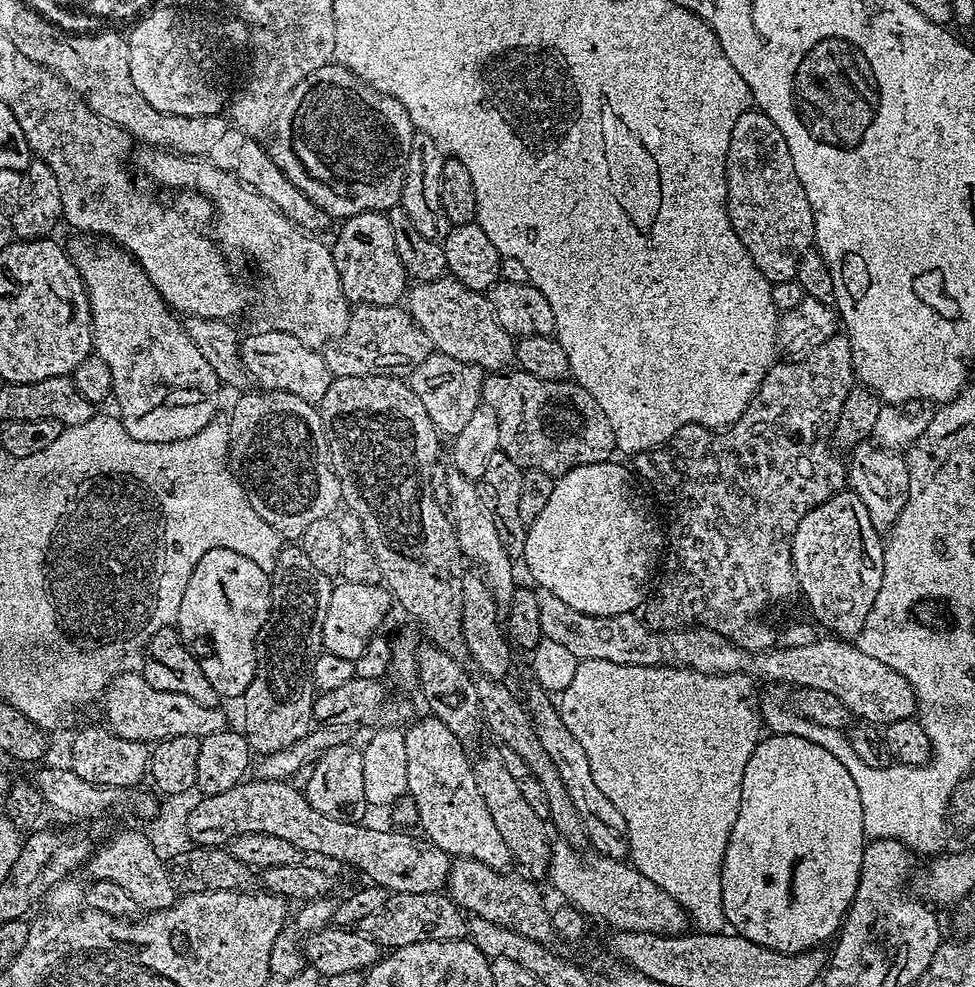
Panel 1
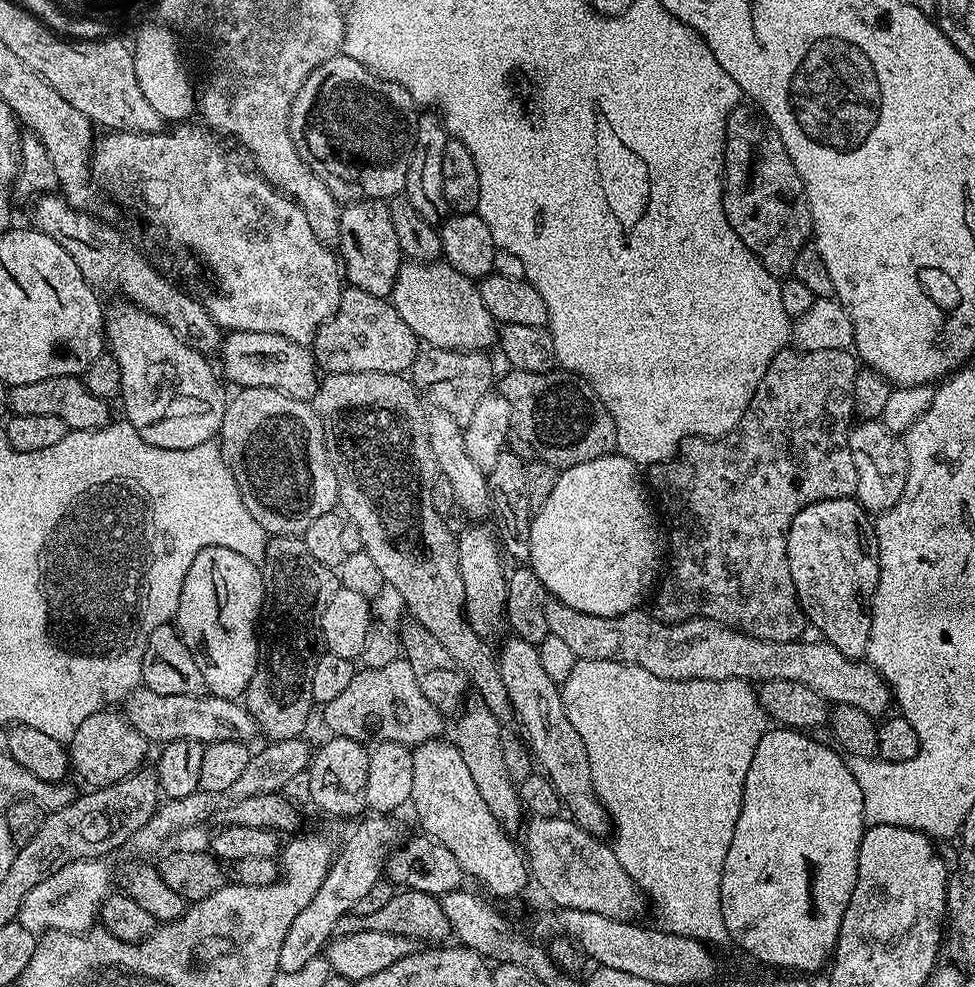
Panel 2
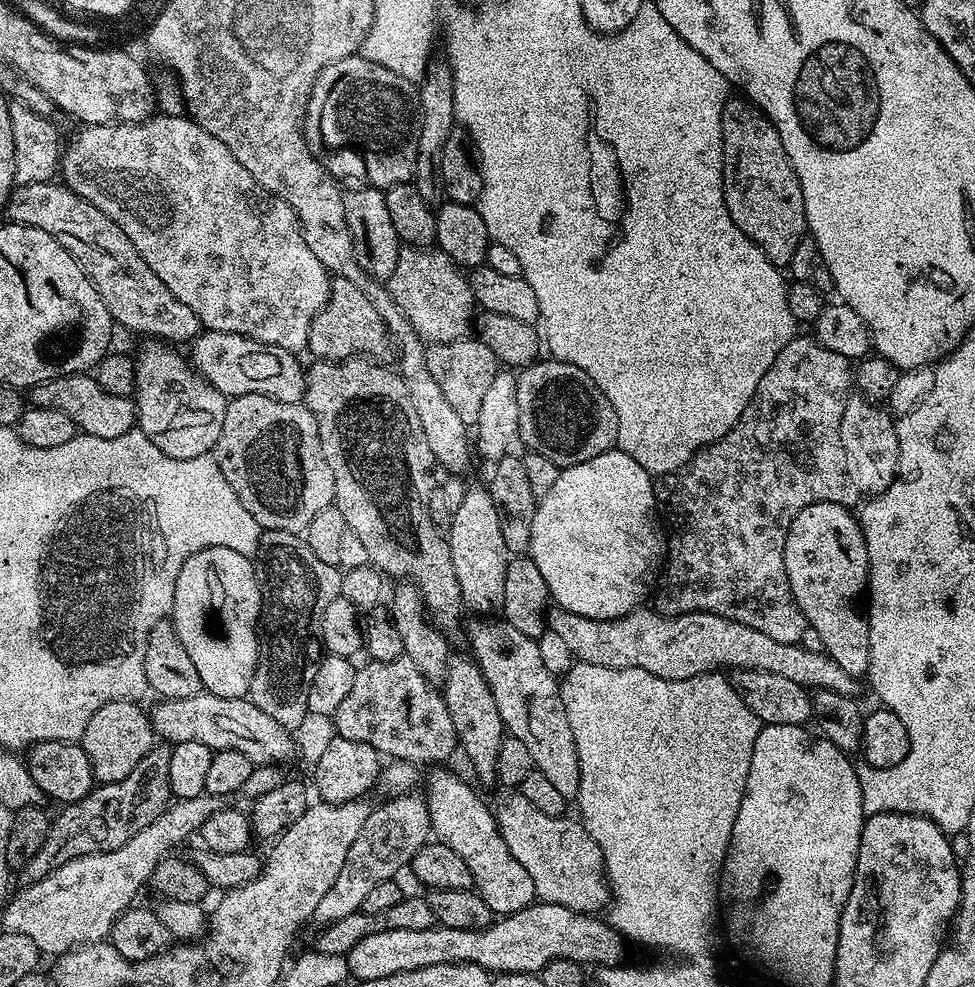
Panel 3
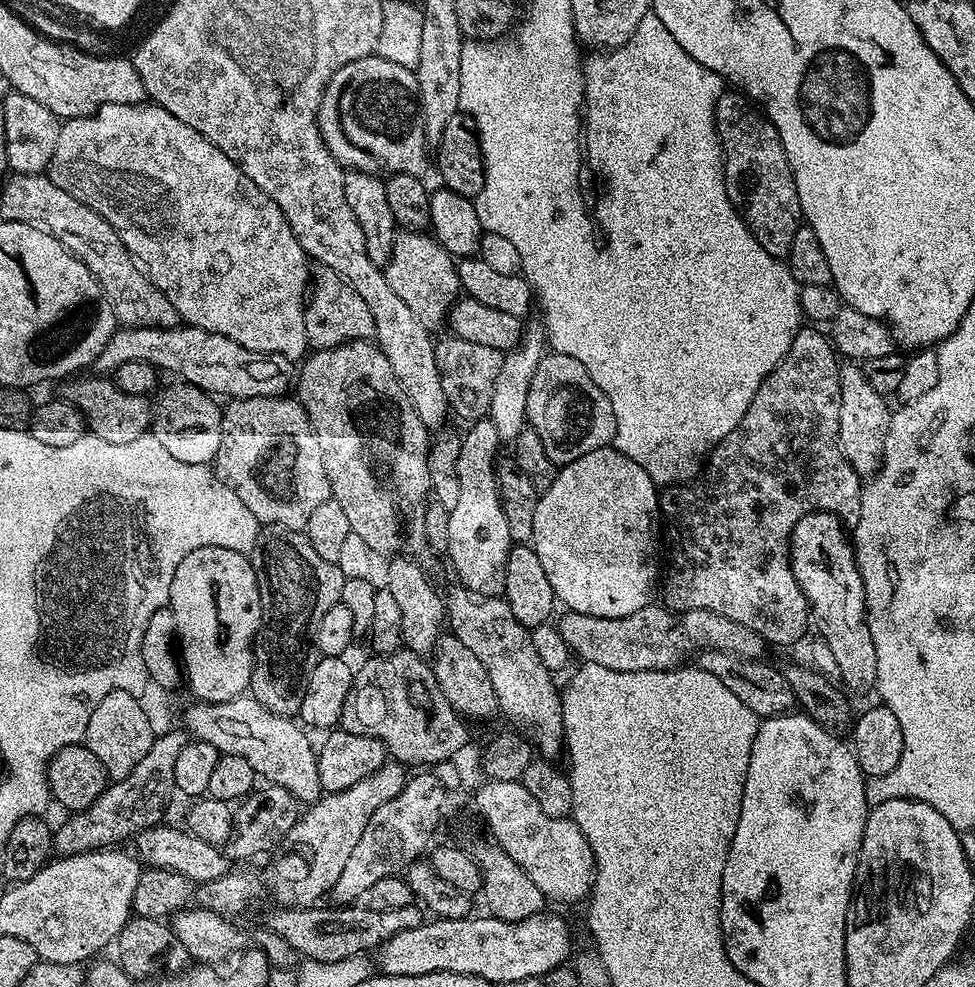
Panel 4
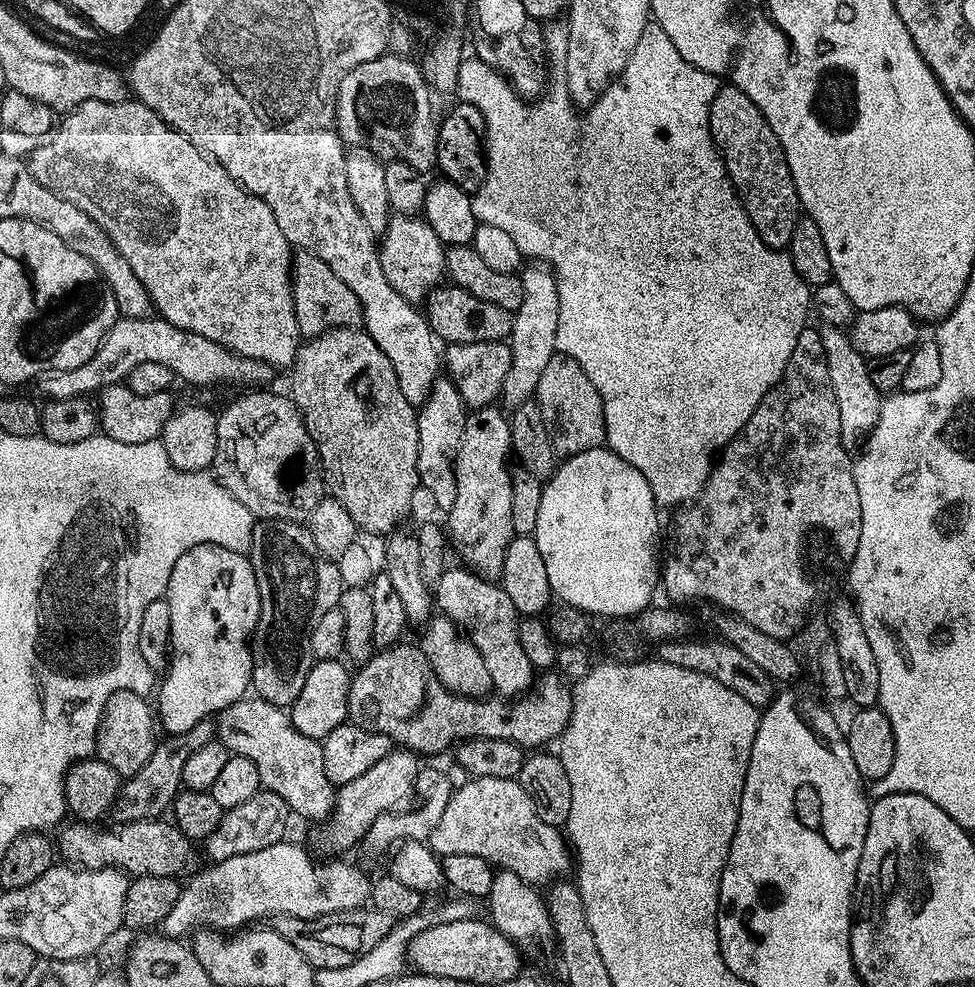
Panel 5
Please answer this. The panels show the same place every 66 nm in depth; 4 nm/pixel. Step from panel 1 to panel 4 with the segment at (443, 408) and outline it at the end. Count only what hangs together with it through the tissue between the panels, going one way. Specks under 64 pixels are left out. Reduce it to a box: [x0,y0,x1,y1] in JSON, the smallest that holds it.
[436,335,504,422]

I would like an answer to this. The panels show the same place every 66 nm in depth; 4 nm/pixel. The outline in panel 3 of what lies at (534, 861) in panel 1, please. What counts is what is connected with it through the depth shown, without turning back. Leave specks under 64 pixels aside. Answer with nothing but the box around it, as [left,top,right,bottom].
[442,659,506,785]

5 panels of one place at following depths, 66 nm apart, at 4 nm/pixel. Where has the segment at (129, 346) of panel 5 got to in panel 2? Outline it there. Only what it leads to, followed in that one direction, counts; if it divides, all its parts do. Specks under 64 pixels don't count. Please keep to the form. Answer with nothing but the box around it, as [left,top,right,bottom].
[222,332,321,401]

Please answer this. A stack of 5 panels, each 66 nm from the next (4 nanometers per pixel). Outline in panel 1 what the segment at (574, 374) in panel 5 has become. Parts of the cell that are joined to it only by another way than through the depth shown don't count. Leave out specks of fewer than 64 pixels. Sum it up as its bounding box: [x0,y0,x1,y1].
[480,371,617,478]

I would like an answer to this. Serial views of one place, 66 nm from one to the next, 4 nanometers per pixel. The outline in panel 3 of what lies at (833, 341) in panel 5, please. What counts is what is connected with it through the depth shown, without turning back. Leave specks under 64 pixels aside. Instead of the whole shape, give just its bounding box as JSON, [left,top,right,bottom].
[840,394,898,490]

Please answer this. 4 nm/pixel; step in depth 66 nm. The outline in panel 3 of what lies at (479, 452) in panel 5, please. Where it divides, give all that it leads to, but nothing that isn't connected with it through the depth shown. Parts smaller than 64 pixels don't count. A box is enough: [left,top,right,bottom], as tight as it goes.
[446,487,510,614]

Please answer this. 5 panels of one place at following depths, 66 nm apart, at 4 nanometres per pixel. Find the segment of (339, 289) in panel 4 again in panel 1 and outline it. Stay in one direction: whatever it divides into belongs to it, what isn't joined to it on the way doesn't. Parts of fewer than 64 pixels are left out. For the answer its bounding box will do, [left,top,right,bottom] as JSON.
[322,304,433,378]

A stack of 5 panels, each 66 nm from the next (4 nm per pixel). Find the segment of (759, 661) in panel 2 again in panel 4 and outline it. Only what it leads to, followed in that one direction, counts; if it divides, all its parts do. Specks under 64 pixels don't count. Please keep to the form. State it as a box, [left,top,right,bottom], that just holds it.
[555,603,766,672]

